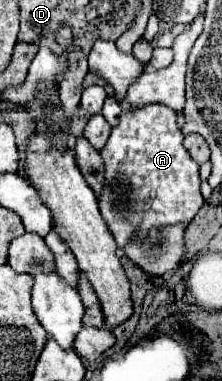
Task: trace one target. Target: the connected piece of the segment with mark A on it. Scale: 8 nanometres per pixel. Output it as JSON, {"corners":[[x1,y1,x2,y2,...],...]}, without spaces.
{"corners":[[156,103,138,111,124,111,118,125,112,127,110,139,100,151,104,159,104,187,98,207,120,253,130,239,146,239,150,231,160,231,168,225,190,225,204,205,198,165,190,159,182,139,176,111]]}

